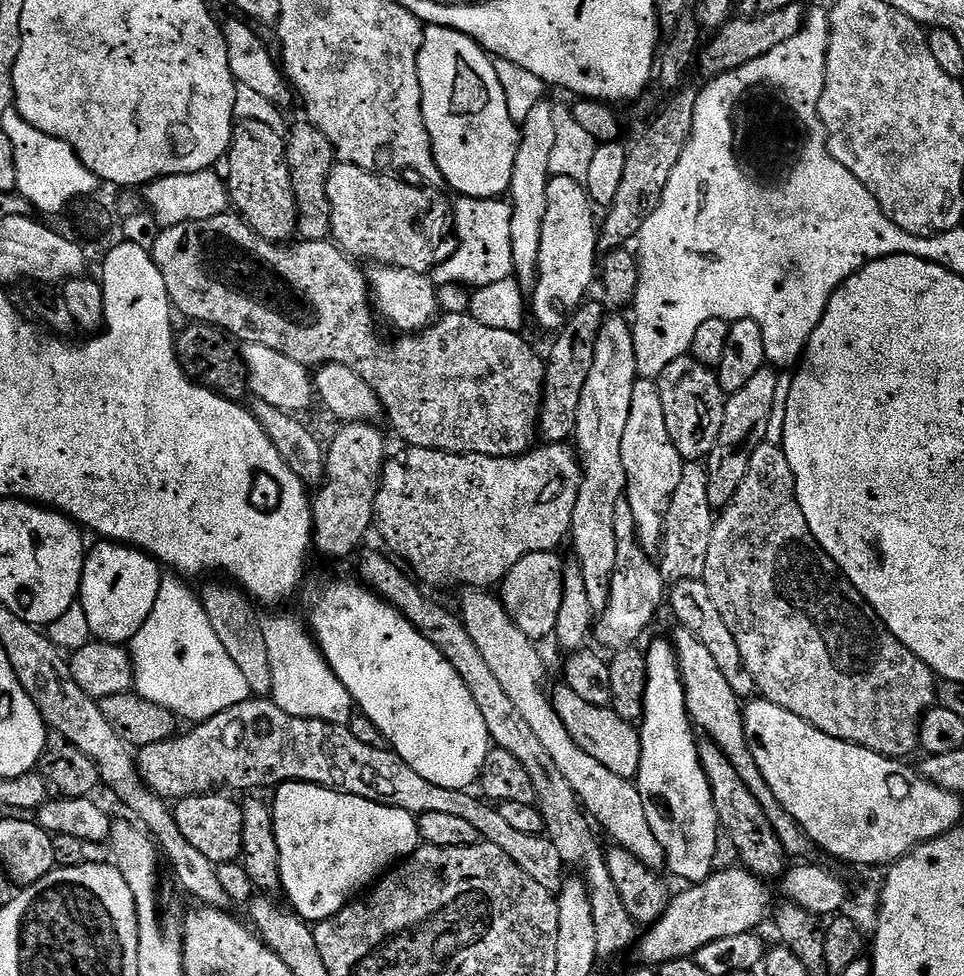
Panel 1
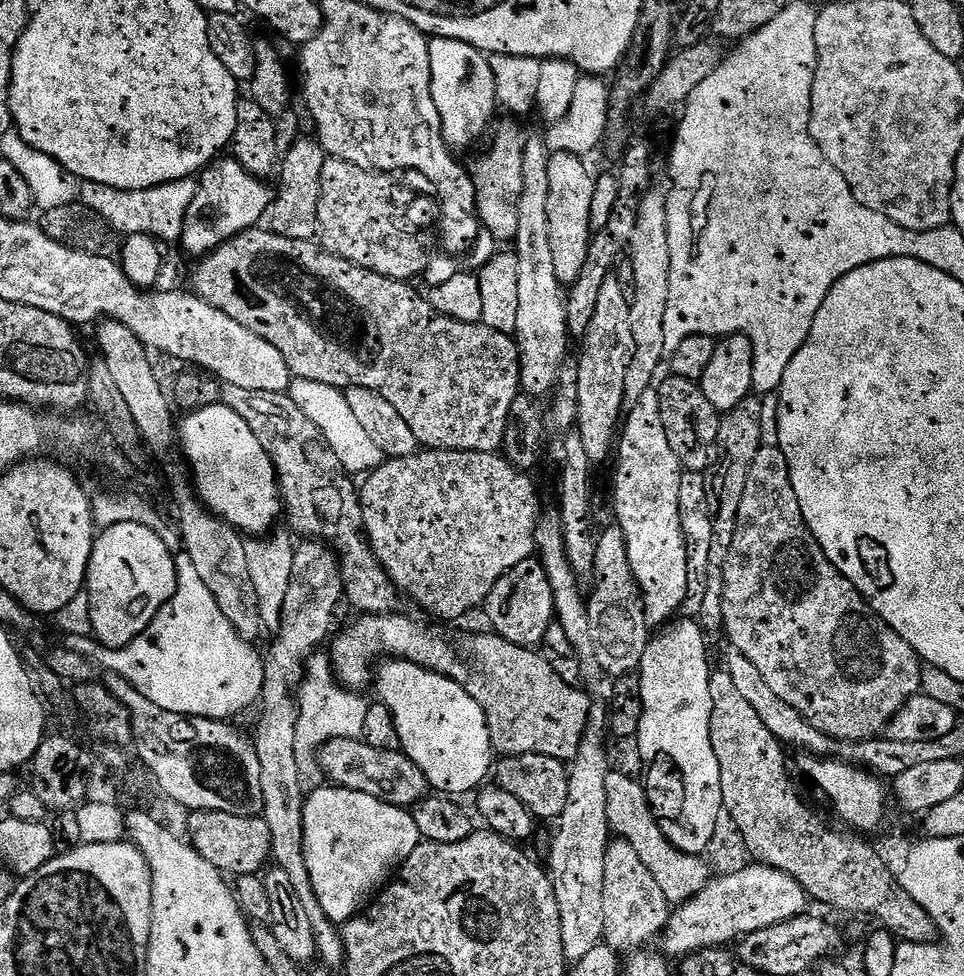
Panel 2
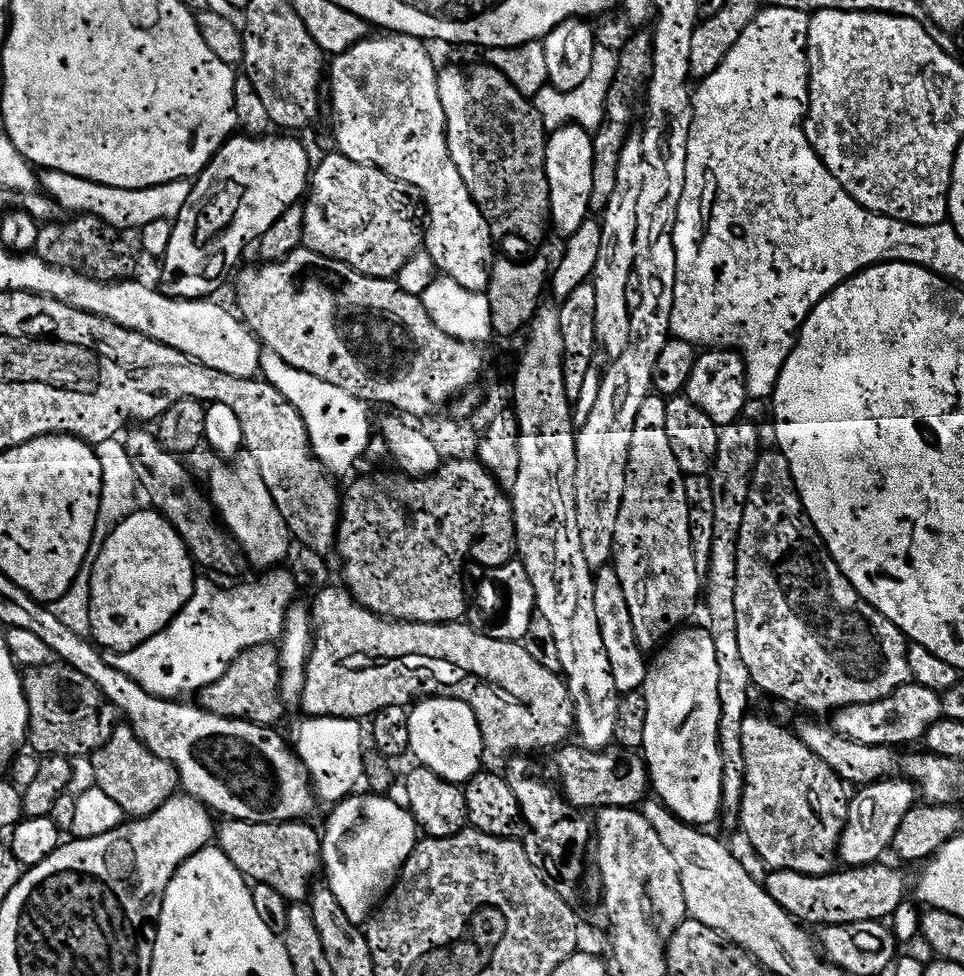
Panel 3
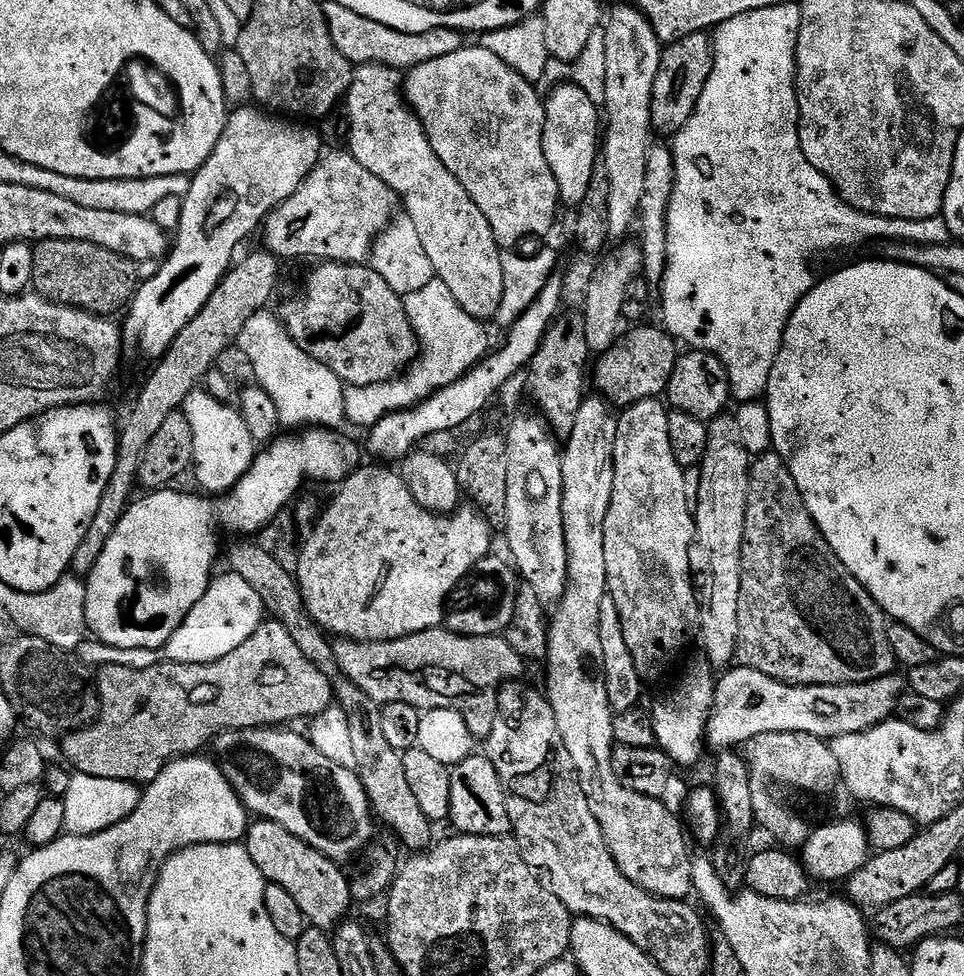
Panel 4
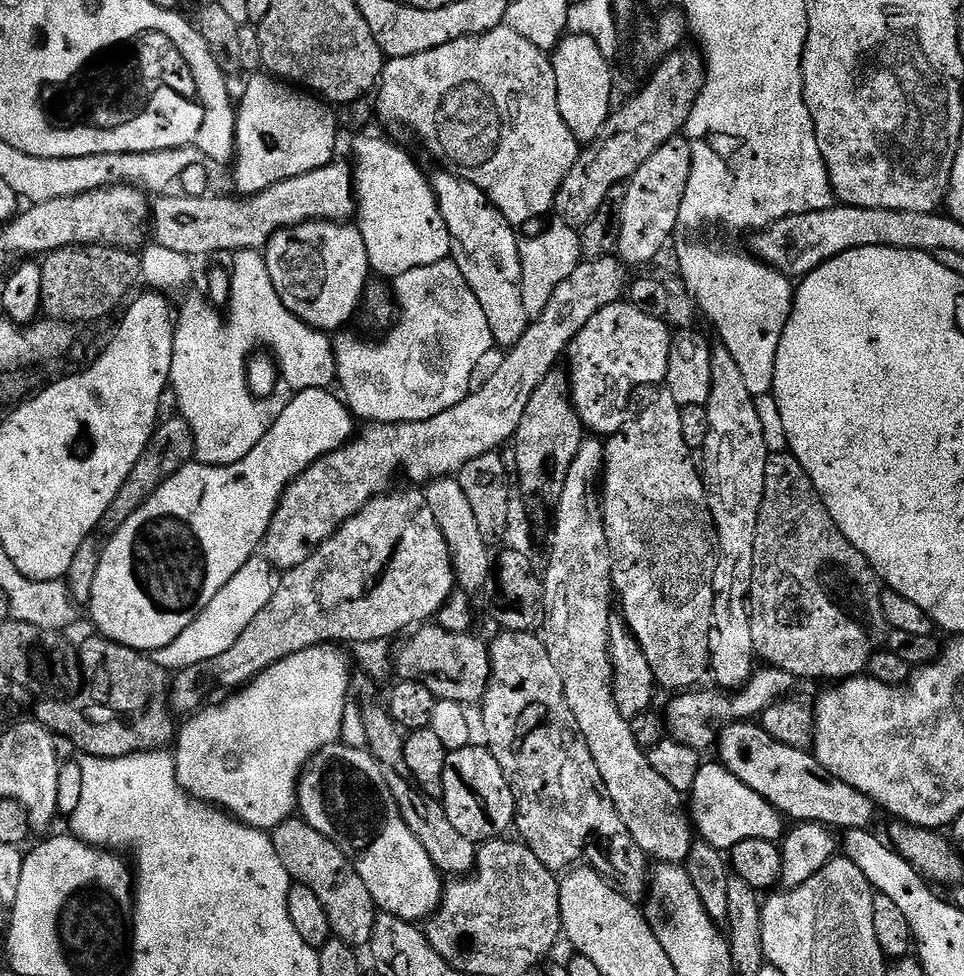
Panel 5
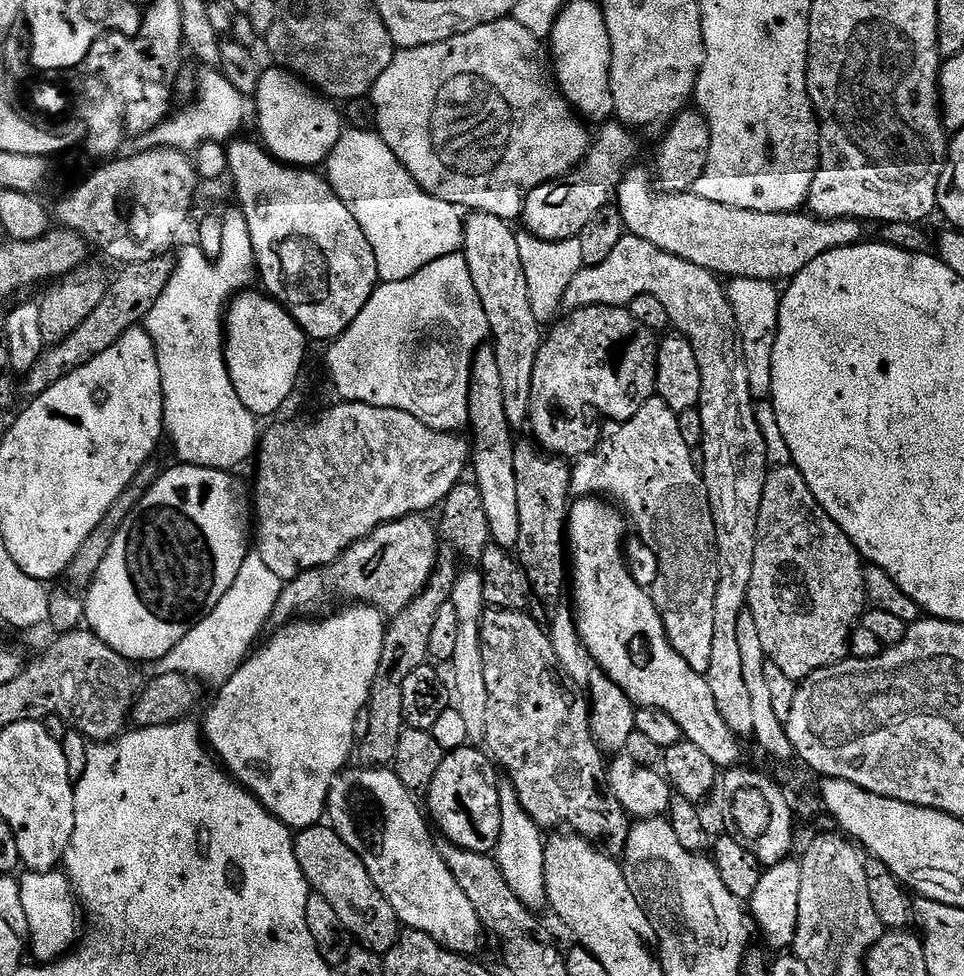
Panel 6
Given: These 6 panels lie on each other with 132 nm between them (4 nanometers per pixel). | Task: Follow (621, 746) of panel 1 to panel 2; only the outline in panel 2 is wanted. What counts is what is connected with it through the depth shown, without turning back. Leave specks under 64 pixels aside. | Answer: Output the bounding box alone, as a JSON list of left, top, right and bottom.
[330,614,593,762]

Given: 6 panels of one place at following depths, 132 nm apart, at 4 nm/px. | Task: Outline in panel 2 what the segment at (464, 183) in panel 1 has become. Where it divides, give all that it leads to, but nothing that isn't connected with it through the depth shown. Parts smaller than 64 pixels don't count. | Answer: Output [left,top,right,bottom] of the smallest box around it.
[428,38,497,150]

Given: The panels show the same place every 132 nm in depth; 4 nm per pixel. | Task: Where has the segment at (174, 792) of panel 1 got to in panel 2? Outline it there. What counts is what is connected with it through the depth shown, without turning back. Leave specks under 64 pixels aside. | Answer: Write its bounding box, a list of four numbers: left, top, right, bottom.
[318,738,430,808]

